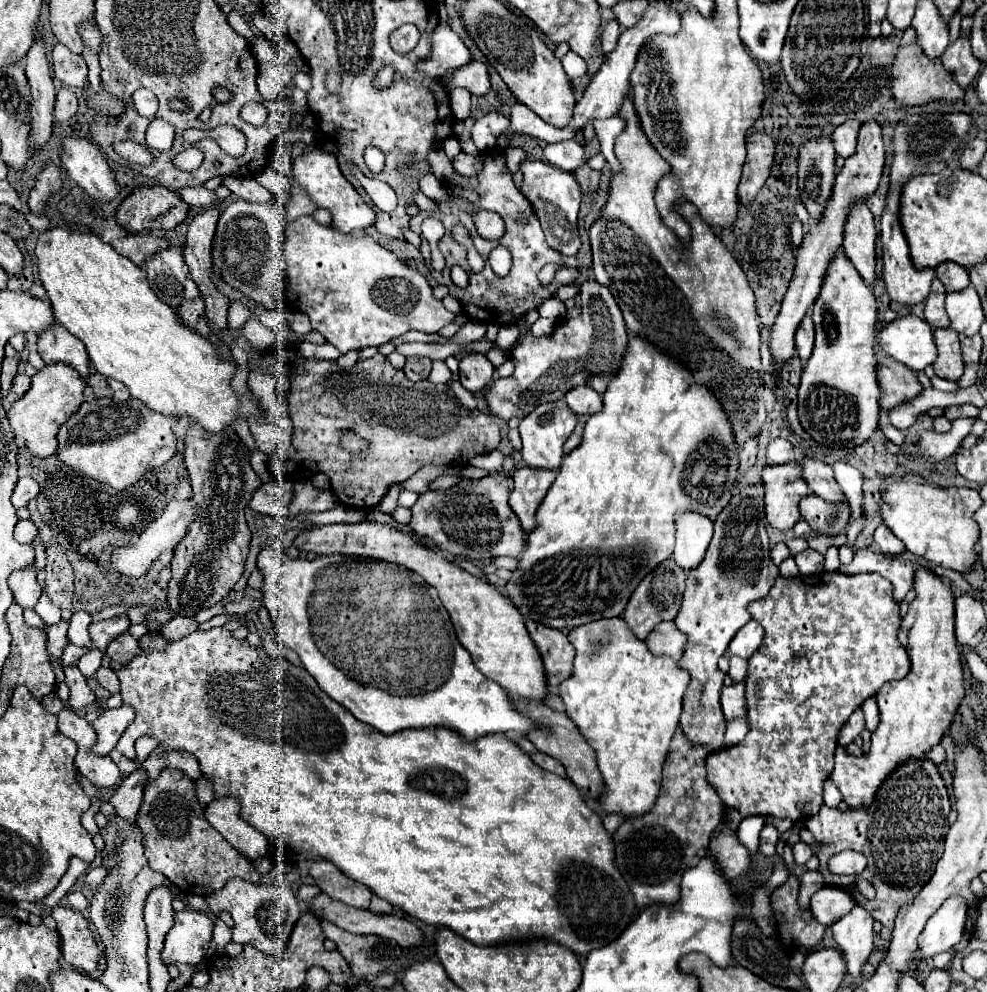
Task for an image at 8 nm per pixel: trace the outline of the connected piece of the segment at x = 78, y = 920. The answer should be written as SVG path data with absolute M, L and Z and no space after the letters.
M55 907L51 917L57 921L63 959L79 972L90 974L97 968L99 949L87 919L69 907Z

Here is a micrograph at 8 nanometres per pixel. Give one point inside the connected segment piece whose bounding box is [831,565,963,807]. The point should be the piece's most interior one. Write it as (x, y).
(916, 711)

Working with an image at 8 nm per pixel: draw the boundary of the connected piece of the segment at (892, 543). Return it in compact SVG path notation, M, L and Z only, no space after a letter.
M879 525L875 529L875 545L881 553L899 555L905 551L905 545L891 533L891 529L887 529L887 525Z

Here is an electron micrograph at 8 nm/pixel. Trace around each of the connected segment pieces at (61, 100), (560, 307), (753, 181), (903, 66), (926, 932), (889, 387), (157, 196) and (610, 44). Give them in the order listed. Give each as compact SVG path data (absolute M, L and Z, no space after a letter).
M59 89L57 91L57 101L55 101L55 111L53 111L53 117L55 121L63 123L67 119L71 119L75 113L77 113L77 95L71 91L71 89Z
M557 298L547 299L541 307L538 308L539 315L545 318L561 319L565 317L565 304L557 301Z
M753 133L747 137L747 159L743 165L743 177L739 183L739 201L743 205L751 205L769 177L769 167L773 163L775 145L771 137L763 133Z
M909 43L899 49L895 63L893 63L893 97L897 99L899 105L923 105L933 99L947 99L947 101L957 101L963 99L965 91L961 85L943 69L941 59L931 61L917 43Z
M955 893L955 897L949 897L935 915L927 921L921 937L919 947L923 951L923 957L933 957L941 951L951 951L963 937L965 921L967 921L967 901L961 893Z
M879 353L877 361L879 361L877 375L883 387L879 405L883 409L895 409L907 401L913 401L923 393L923 385L919 383L915 371L907 369L899 361L893 361L893 357L887 357L885 353Z
M139 185L117 209L117 221L127 231L175 229L185 221L189 205L163 185Z
M615 19L609 21L609 23L603 27L603 33L601 33L601 49L603 49L603 53L609 53L609 51L615 49L619 33L621 33L621 25L619 25Z

